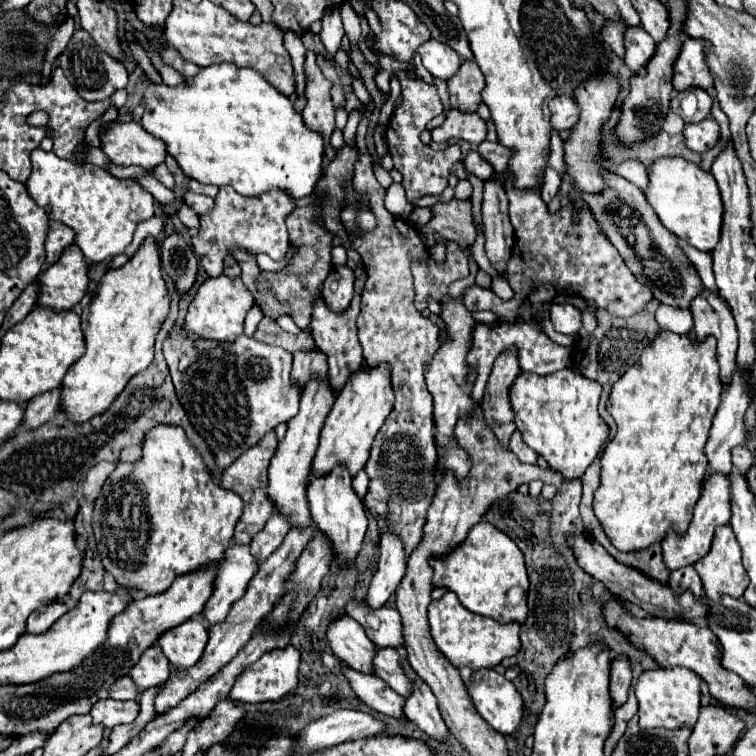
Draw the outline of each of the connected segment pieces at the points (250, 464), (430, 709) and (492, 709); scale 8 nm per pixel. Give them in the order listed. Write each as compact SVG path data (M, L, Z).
M269 431L269 435L265 435L261 439L261 443L253 445L249 451L245 451L245 455L241 455L241 459L237 459L237 463L233 463L233 467L227 467L223 471L223 477L221 477L221 487L225 489L231 489L235 491L243 501L245 501L245 507L243 507L243 515L235 527L235 539L237 543L241 545L249 545L251 539L265 527L267 519L275 513L275 505L271 503L271 499L267 499L267 491L265 487L269 485L269 479L267 479L267 471L269 471L269 461L277 449L279 441L277 441L277 435L275 431Z
M397 647L397 653L399 653L401 667L403 667L405 675L409 679L413 679L413 695L409 695L409 699L405 699L405 707L403 707L405 715L411 721L415 721L419 725L419 729L425 731L429 737L443 741L449 731L447 731L447 725L445 725L445 721L443 721L443 717L439 713L435 695L431 693L429 685L419 675L415 675L411 665L407 663L405 647Z
M481 669L481 671L473 671L473 683L469 683L467 693L477 709L477 713L499 733L509 735L517 729L521 715L523 715L523 699L519 695L519 691L515 689L515 685L505 679L505 675L497 673L495 669Z

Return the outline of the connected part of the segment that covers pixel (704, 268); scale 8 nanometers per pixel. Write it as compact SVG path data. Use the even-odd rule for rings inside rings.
M677 237L677 242L681 249L685 249L685 255L689 257L689 261L695 266L703 285L711 291L716 291L717 286L712 269L713 259L711 253L701 253L701 251L697 251L695 247L690 246L689 243L679 237Z

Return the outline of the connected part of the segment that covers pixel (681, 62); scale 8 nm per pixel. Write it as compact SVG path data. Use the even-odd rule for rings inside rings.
M685 37L673 73L673 87L677 91L685 91L689 87L701 87L701 89L713 87L713 77L707 65L709 51L711 51L709 43Z

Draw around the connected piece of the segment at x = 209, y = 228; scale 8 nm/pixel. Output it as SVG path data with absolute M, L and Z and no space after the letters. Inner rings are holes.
M219 187L219 195L215 197L215 207L209 215L201 217L199 235L191 239L191 245L205 267L209 277L217 277L223 273L223 261L229 255L231 247L243 247L251 255L269 255L279 261L285 257L289 247L289 233L285 227L285 217L293 211L293 199L283 191L269 191L257 199L241 197L233 187Z

